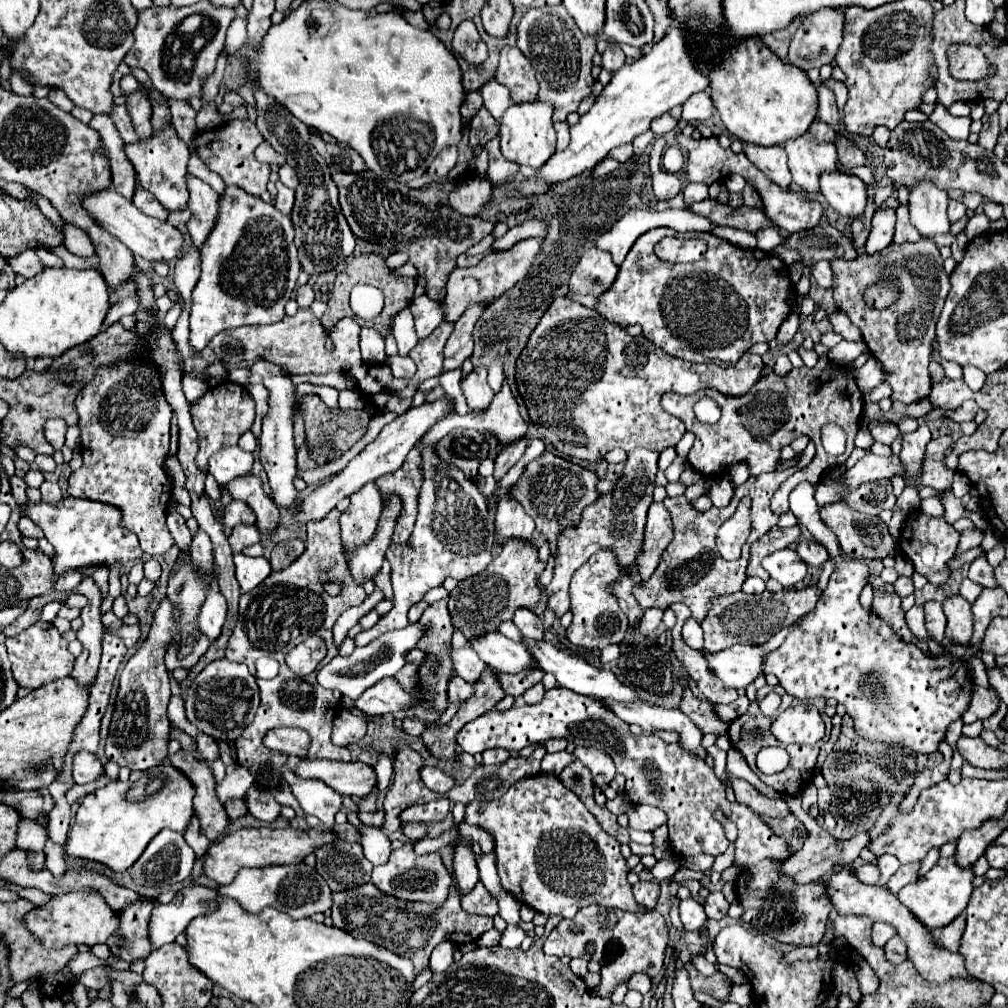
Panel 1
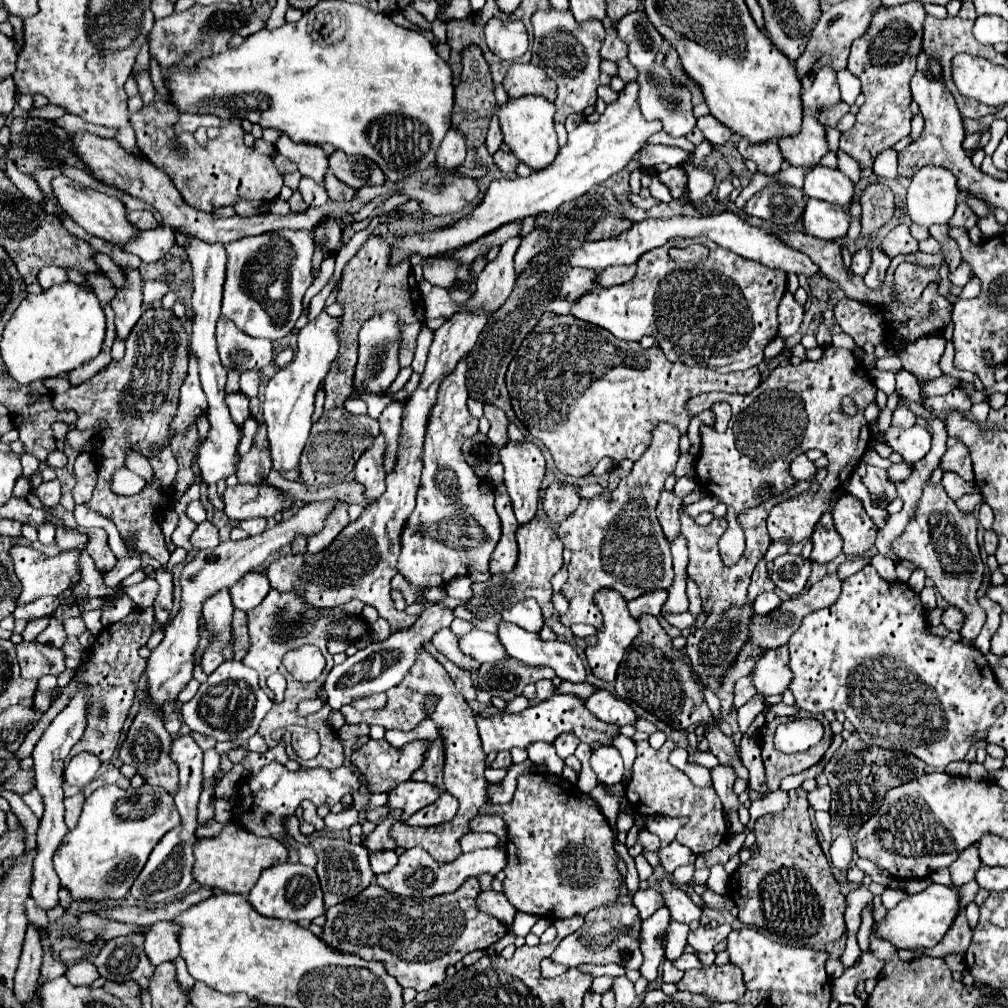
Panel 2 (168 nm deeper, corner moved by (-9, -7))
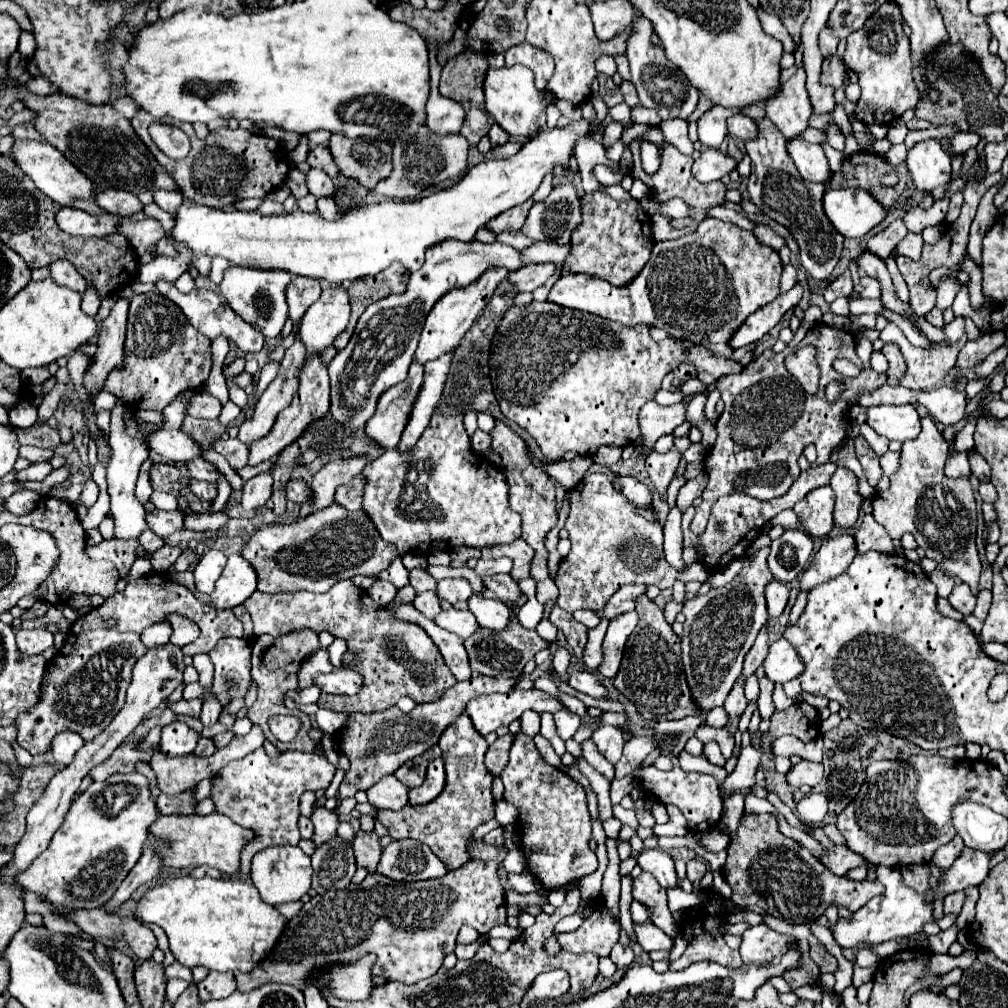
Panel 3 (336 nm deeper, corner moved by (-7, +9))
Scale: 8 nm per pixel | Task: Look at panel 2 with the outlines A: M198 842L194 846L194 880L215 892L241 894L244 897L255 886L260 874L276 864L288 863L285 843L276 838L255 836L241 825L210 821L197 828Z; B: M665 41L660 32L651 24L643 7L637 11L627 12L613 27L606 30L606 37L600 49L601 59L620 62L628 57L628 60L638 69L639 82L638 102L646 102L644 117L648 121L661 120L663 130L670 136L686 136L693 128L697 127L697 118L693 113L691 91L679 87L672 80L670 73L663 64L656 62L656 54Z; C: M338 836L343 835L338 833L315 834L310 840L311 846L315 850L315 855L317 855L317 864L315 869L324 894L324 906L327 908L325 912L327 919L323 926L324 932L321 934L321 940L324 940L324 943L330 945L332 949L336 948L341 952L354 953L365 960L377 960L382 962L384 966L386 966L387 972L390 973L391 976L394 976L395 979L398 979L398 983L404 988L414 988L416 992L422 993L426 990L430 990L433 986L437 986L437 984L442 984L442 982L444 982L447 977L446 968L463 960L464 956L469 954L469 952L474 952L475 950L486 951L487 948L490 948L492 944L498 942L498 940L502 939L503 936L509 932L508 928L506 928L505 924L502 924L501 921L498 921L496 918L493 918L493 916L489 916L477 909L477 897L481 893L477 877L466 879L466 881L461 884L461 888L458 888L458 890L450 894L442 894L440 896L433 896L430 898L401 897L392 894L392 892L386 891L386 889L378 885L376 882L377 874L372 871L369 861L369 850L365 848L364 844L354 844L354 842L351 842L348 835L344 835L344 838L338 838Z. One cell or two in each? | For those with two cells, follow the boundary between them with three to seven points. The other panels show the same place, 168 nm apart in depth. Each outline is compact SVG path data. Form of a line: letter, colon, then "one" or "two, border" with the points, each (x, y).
A: two, border (225, 824), (218, 835), (199, 839)
B: two, border (614, 26), (616, 34), (628, 48), (627, 56)
C: two, border (375, 882), (371, 882), (349, 900), (335, 903), (327, 909)

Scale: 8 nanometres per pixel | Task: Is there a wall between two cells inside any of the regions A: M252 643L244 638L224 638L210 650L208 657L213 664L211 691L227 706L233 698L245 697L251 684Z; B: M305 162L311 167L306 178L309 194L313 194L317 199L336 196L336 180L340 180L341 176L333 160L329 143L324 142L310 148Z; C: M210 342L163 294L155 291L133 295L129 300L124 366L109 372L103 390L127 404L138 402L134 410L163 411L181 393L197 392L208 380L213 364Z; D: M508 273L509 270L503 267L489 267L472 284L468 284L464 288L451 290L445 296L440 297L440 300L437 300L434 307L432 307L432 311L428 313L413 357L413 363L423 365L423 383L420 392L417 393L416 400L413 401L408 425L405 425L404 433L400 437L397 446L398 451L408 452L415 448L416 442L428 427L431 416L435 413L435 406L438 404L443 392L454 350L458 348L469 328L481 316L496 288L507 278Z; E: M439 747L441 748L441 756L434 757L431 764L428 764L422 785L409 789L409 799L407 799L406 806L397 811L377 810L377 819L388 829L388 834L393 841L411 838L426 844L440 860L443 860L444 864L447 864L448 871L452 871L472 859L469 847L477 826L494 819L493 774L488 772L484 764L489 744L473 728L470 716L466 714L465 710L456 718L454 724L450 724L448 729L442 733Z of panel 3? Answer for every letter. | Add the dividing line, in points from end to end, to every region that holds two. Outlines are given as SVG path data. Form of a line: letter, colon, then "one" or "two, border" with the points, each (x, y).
A: one
B: two, border (311, 168), (323, 169), (335, 180)
C: one
D: two, border (452, 353), (443, 353), (435, 359), (422, 364)
E: two, border (441, 756), (444, 764), (445, 780), (437, 796), (417, 805), (406, 803)

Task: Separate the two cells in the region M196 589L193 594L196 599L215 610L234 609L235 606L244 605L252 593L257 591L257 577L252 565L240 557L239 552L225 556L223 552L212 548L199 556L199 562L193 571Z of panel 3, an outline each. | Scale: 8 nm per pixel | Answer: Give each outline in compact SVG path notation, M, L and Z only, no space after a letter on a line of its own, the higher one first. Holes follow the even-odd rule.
M215 548L205 552L203 556L200 555L198 565L193 571L196 589L209 596L226 563L227 557Z
M239 552L227 556L227 563L209 596L193 589L196 599L215 610L234 609L244 605L252 593L257 591L257 577L252 565L240 557Z

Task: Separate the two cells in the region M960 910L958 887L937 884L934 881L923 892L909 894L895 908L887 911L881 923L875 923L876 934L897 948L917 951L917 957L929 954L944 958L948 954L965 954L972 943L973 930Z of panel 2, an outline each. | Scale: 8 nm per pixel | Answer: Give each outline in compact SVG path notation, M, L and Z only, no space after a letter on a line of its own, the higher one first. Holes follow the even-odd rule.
M932 881L923 892L909 894L895 908L888 910L883 922L875 923L876 934L879 938L890 941L897 951L906 948L919 952L921 949L930 949L938 944L950 931L951 924L954 924L960 912L958 887L955 885L949 887Z
M961 911L954 920L954 924L951 924L950 931L942 937L942 940L930 949L921 949L917 953L917 957L929 954L932 957L944 958L948 954L965 954L973 937L973 930L966 919L966 914Z

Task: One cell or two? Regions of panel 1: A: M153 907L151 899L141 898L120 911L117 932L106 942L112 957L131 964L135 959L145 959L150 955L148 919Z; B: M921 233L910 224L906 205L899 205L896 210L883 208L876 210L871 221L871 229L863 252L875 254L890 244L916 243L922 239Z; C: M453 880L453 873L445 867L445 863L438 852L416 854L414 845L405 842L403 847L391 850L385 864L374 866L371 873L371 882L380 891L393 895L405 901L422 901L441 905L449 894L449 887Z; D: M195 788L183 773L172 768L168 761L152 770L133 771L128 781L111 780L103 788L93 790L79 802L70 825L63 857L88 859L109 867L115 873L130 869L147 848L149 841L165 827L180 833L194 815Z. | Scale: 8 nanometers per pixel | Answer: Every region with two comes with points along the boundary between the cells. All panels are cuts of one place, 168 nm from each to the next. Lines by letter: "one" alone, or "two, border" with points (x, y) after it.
A: one
B: two, border (895, 210), (893, 227), (892, 243)
C: one
D: one

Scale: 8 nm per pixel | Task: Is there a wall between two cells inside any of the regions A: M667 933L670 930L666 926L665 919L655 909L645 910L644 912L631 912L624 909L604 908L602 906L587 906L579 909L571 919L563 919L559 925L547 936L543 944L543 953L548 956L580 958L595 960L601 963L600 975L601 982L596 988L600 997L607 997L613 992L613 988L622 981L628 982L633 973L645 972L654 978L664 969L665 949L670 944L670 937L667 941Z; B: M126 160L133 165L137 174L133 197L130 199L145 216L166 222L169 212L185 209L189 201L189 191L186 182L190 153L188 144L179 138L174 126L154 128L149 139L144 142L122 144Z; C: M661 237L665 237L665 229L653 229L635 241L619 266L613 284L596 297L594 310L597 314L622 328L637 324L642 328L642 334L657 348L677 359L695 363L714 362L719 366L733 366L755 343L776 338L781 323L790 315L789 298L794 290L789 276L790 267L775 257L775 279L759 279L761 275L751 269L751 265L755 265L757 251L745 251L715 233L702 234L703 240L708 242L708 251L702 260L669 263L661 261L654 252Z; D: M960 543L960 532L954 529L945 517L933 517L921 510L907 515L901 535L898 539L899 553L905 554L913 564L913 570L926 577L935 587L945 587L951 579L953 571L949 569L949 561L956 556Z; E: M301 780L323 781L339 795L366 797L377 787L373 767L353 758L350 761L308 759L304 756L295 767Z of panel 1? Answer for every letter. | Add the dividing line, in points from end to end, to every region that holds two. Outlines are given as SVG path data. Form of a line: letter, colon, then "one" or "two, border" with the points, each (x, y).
A: one
B: two, border (137, 182), (154, 196), (170, 211)
C: one
D: one
E: one

